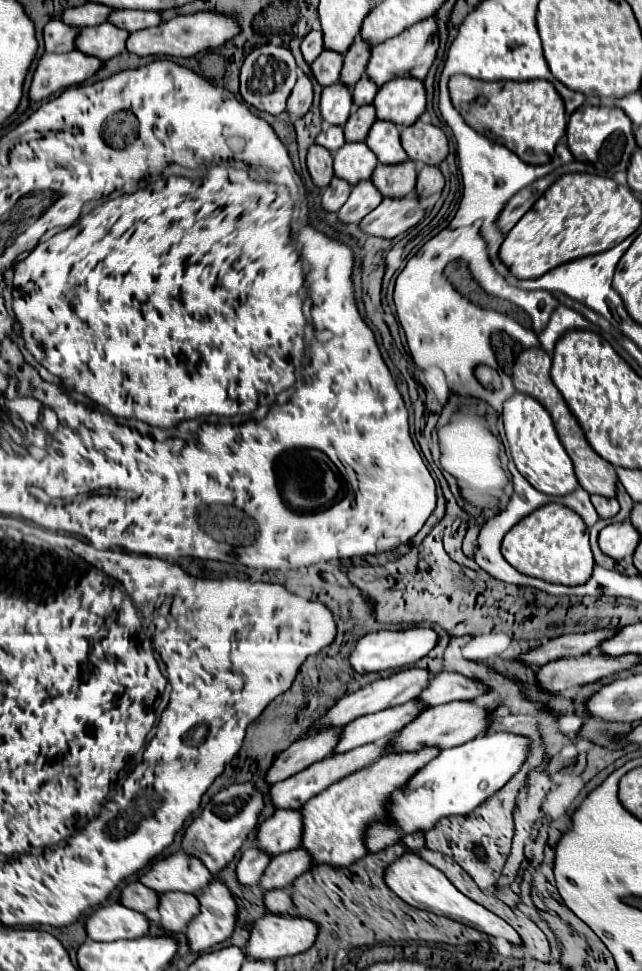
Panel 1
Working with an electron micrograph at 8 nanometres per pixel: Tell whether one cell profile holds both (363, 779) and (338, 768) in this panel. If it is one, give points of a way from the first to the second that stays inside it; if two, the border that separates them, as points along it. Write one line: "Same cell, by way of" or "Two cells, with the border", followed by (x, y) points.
Two cells, with the border (312, 798), (326, 790), (326, 788), (329, 788), (334, 782), (377, 762), (377, 759), (384, 757), (387, 753)

